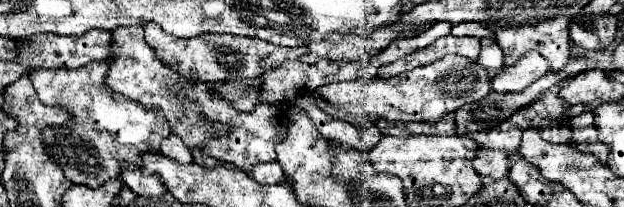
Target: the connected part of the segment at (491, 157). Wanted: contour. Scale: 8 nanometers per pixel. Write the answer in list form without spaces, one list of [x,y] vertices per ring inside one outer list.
[[[481,148],[479,154],[475,156],[475,170],[481,176],[491,176],[491,178],[505,178],[509,174],[509,156],[501,150],[487,150]]]

